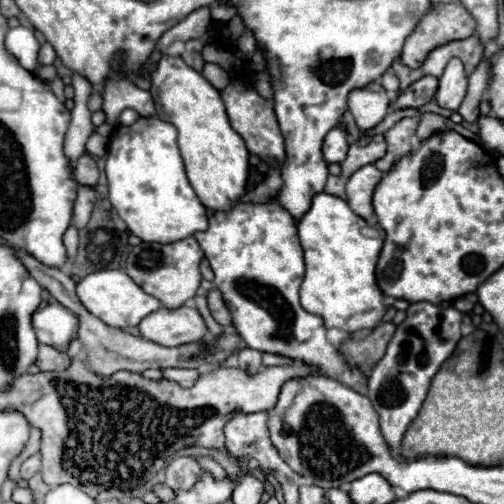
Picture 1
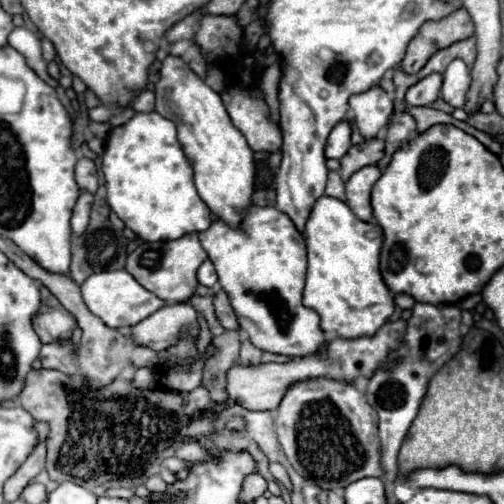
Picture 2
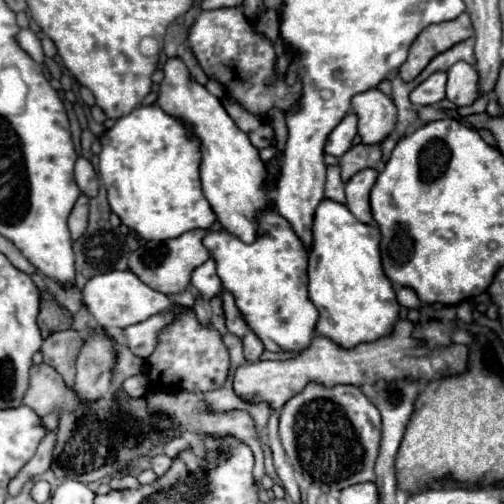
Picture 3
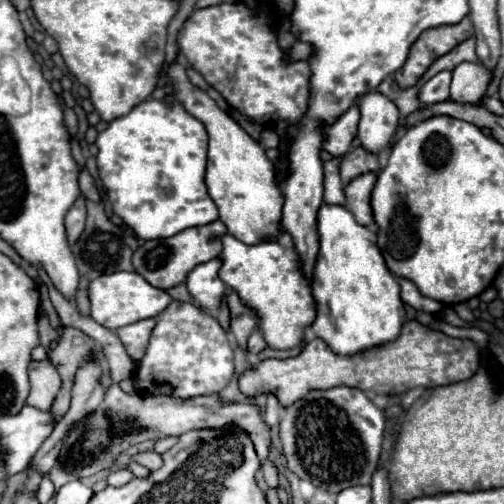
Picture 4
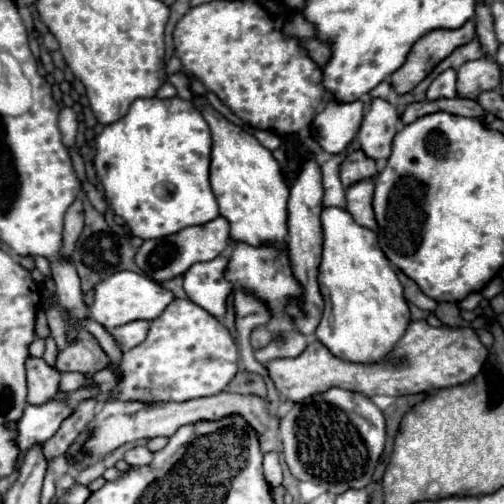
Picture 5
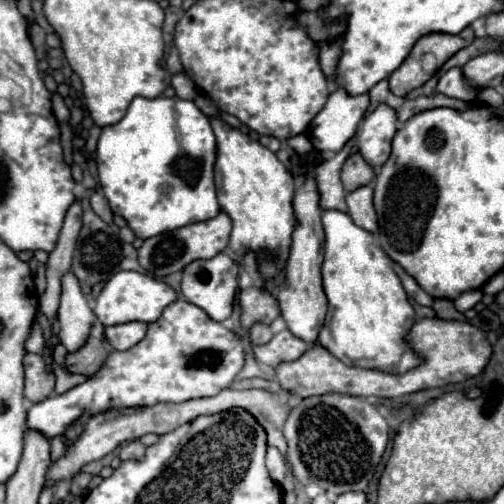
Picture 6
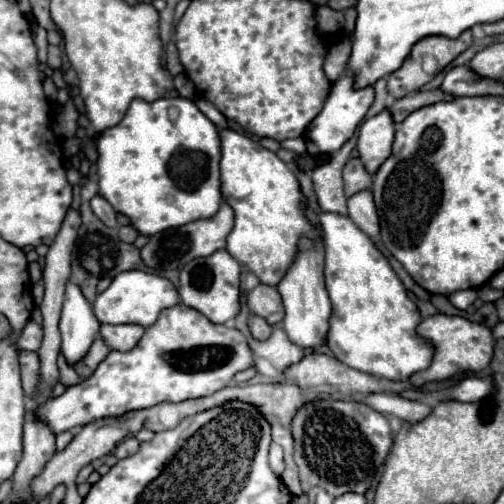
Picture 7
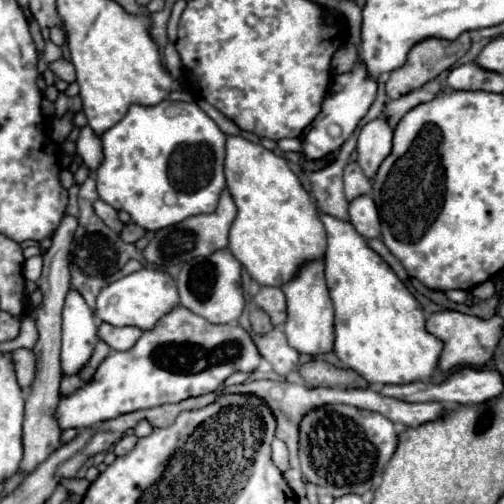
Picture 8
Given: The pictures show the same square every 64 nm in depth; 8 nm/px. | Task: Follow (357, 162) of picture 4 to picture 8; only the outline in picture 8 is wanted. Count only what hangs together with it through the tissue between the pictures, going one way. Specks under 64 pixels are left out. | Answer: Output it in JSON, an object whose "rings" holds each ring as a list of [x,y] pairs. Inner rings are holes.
{"rings":[[[352,162],[344,168],[344,194],[346,194],[346,200],[352,202],[356,196],[362,196],[362,194],[370,194],[372,192],[372,182],[364,176],[362,168]]]}

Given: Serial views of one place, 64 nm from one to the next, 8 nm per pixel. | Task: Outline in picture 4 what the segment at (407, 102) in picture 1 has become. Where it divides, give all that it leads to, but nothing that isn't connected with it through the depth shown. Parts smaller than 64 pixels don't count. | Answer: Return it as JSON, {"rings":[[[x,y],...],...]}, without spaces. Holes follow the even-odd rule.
{"rings":[[[444,70],[444,72],[436,74],[434,78],[430,78],[420,90],[420,102],[424,106],[432,106],[436,102],[448,100],[450,98],[450,80],[452,80],[450,70]]]}

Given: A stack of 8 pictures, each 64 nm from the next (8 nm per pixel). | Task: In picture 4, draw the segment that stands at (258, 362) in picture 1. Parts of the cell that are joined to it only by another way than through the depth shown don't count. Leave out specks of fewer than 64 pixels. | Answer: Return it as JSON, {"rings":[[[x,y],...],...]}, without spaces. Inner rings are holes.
{"rings":[[[252,332],[250,334],[250,338],[248,338],[248,354],[250,356],[254,356],[254,354],[258,354],[260,350],[264,350],[268,344],[266,344],[266,340],[264,340],[264,336],[262,336],[262,332]]]}

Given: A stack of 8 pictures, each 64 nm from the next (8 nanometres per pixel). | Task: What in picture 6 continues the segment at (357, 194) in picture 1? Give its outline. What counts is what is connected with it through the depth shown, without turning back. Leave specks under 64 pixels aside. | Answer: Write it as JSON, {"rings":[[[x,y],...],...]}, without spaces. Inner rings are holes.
{"rings":[[[362,186],[346,196],[348,214],[352,216],[354,224],[376,234],[378,232],[378,220],[372,206],[372,186]]]}

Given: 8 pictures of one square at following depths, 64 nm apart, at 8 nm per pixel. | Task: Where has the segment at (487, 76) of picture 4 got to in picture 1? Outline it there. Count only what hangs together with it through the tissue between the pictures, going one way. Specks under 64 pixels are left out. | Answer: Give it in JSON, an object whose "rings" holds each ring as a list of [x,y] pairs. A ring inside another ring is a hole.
{"rings":[[[452,58],[440,76],[440,86],[436,92],[436,100],[442,108],[458,110],[464,96],[466,96],[466,86],[468,86],[468,76],[464,70],[464,64],[458,58]]]}

